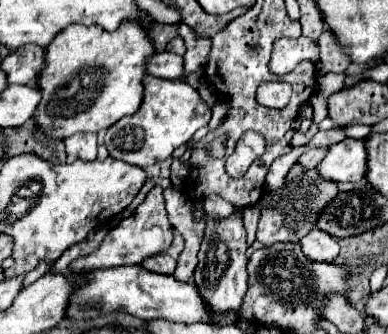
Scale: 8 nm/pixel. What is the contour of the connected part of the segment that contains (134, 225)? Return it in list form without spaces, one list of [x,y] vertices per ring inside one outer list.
[[[156,186],[148,192],[146,200],[136,208],[136,214],[122,220],[122,224],[114,230],[110,230],[104,238],[104,242],[88,256],[76,258],[70,264],[72,272],[84,272],[84,270],[96,270],[96,268],[112,268],[112,266],[124,266],[124,264],[142,264],[144,258],[154,256],[164,252],[174,240],[172,234],[172,224],[168,220],[166,208],[164,208],[164,196],[162,196],[162,188]]]

